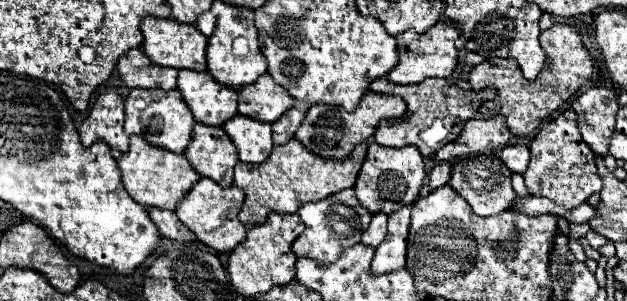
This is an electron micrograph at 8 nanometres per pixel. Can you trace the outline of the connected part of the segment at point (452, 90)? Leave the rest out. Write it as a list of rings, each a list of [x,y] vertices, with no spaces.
[[[377,78],[377,80],[373,80],[369,84],[369,90],[383,92],[383,94],[397,94],[397,96],[401,96],[407,102],[407,114],[399,122],[397,120],[395,122],[381,122],[377,126],[375,142],[381,144],[381,146],[391,146],[391,148],[403,148],[407,144],[415,144],[423,156],[431,156],[433,154],[433,148],[429,148],[419,138],[419,132],[423,128],[427,128],[435,118],[441,118],[441,120],[447,118],[447,130],[449,130],[447,140],[455,140],[459,136],[465,120],[469,120],[479,110],[479,106],[485,100],[493,100],[495,94],[497,94],[493,88],[481,90],[481,92],[461,90],[457,84],[449,84],[445,78],[427,78],[421,84],[407,84],[407,86],[397,86],[397,84],[389,82],[387,78]]]

